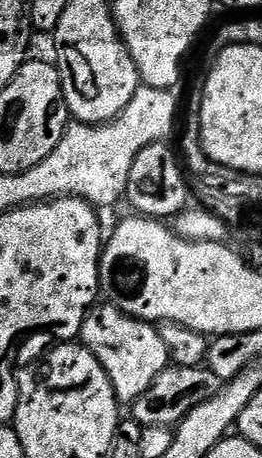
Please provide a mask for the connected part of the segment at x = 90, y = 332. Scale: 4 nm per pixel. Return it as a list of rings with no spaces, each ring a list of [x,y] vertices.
[[[96,305],[88,311],[78,338],[84,347],[97,357],[101,369],[113,385],[113,393],[120,404],[130,405],[161,377],[161,373],[171,363],[169,349],[161,337],[159,327],[145,319],[134,319],[114,305]]]

